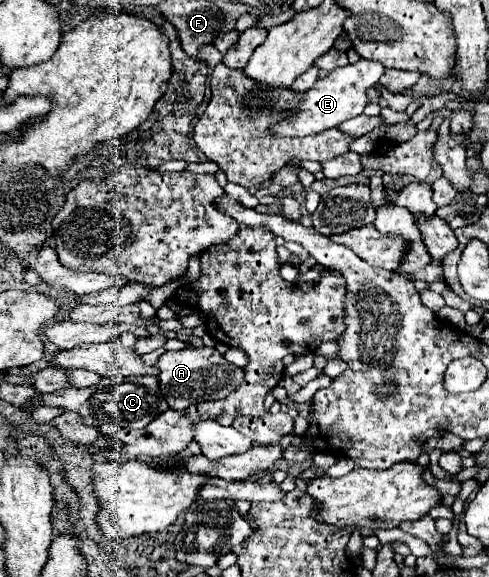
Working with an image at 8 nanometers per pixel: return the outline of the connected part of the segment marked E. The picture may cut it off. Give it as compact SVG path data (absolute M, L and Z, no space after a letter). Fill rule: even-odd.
M358 59L356 63L348 63L344 67L334 69L328 77L318 79L314 87L306 91L306 95L302 97L302 105L298 107L300 115L280 121L276 127L272 127L272 131L284 137L304 137L304 135L320 133L330 127L338 127L342 121L352 119L364 111L368 103L366 91L380 81L384 71L386 69L380 61L370 61L370 59Z

